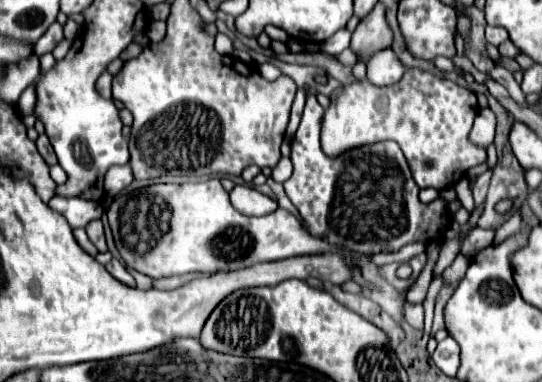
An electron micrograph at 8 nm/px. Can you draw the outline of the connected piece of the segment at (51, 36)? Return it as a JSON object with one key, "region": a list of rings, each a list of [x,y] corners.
{"region":[[[56,23],[56,25],[52,25],[52,27],[50,27],[50,29],[36,41],[36,45],[34,45],[34,53],[36,53],[38,57],[42,57],[44,53],[50,53],[50,51],[54,51],[54,47],[56,47],[62,39],[64,39],[62,25]]]}

